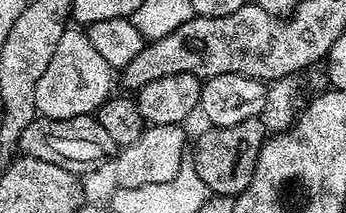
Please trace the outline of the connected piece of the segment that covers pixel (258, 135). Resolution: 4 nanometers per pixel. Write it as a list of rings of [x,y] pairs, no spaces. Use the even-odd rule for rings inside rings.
[[[261,117],[243,119],[243,123],[235,123],[235,127],[206,128],[206,133],[197,137],[197,146],[192,146],[191,158],[199,178],[209,188],[210,194],[219,197],[238,197],[251,183],[251,175],[255,171],[255,163],[259,159],[261,145],[267,140],[264,120]]]

